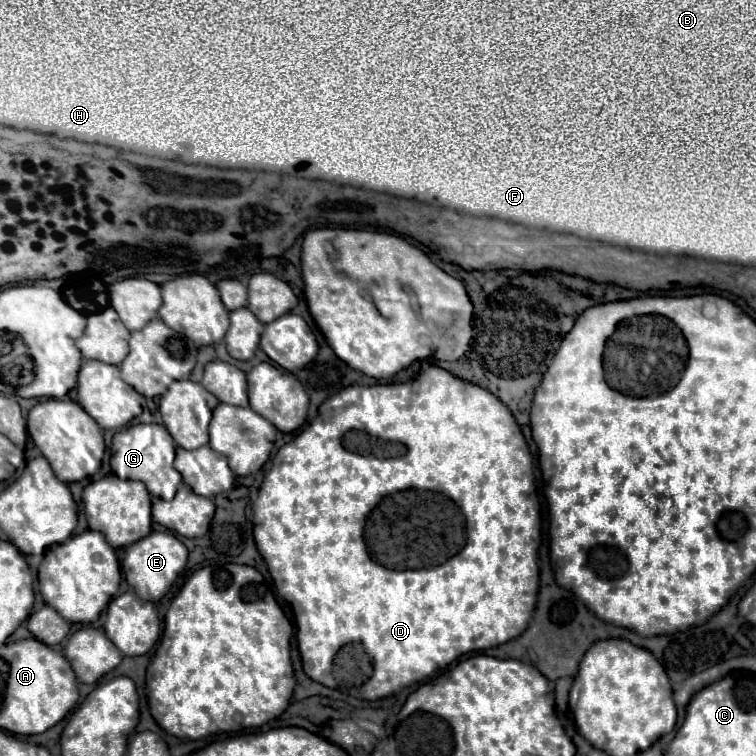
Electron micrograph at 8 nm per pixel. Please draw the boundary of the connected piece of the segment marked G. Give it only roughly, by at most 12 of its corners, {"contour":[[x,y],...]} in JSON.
{"contour":[[163,425],[113,437],[111,469],[165,501],[181,485]]}

